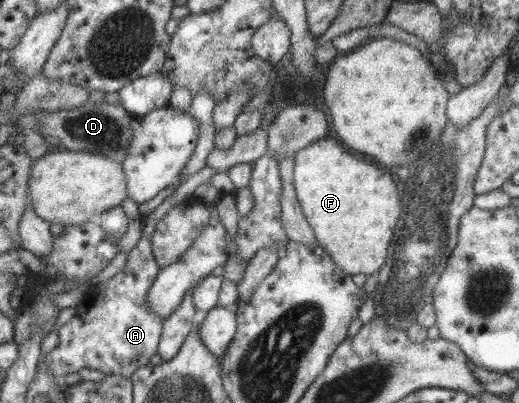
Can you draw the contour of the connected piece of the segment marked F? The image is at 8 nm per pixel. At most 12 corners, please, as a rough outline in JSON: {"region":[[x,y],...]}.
{"region":[[318,138],[294,153],[298,206],[349,275],[384,264],[392,176]]}

